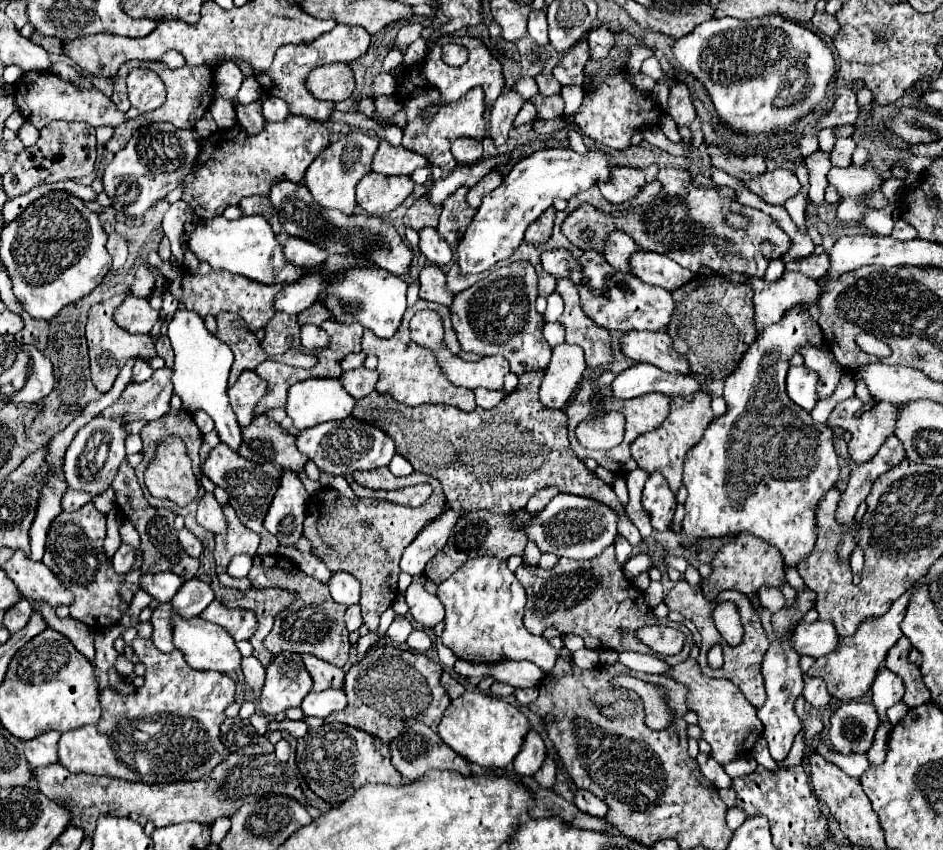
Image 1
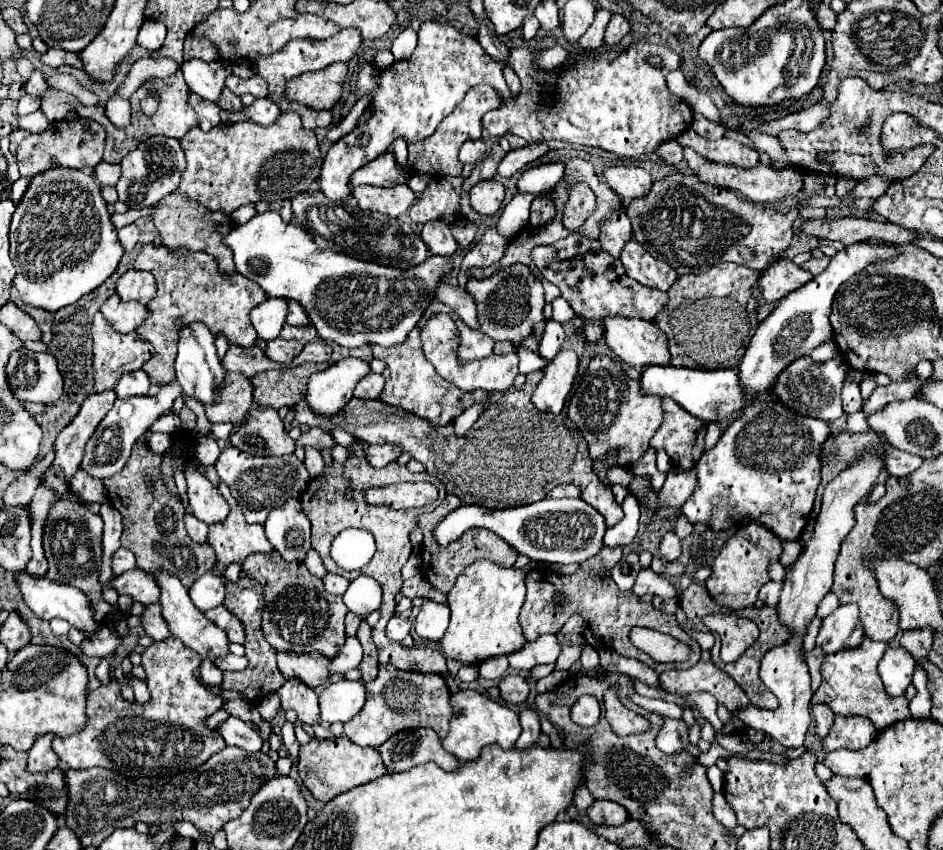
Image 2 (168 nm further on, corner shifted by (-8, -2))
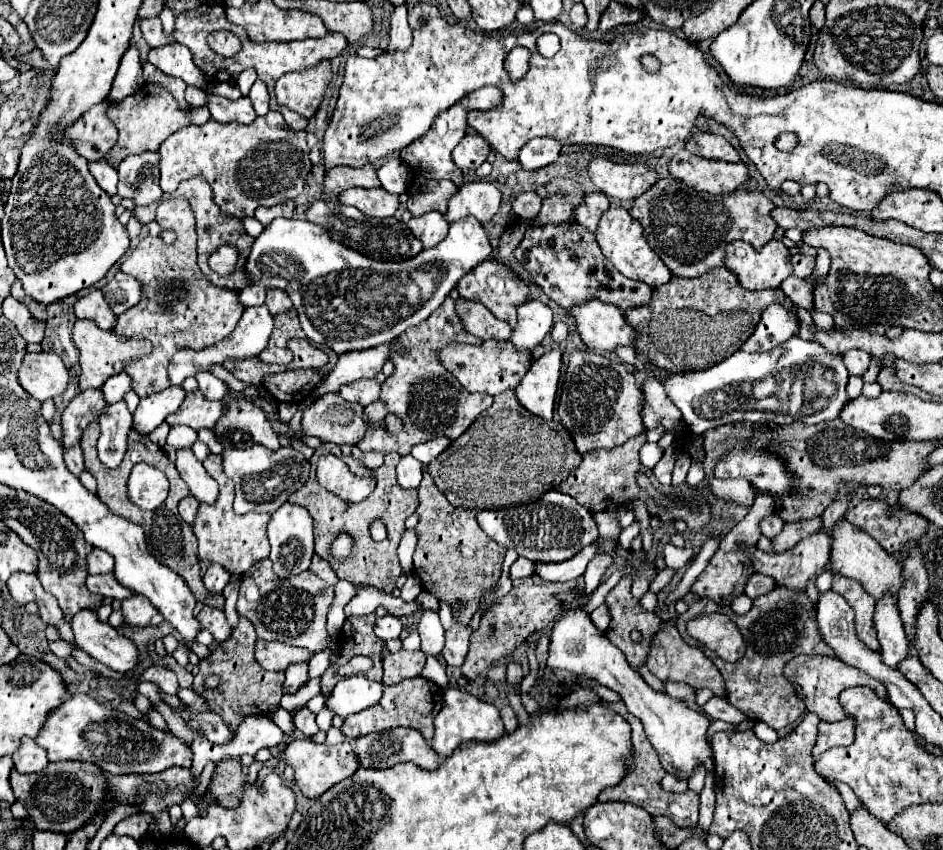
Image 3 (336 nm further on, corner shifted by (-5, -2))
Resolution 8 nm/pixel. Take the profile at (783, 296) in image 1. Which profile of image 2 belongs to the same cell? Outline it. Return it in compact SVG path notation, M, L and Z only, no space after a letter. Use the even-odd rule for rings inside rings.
M780 256L760 272L758 286L762 286L760 292L766 302L778 302L782 296L786 296L786 292L792 292L794 288L806 284L806 280L812 280L812 274L804 272L792 260Z

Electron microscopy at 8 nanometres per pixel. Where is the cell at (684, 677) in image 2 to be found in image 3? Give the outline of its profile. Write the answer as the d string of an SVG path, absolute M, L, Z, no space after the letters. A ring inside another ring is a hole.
M671 620L665 624L665 628L653 640L653 648L649 654L649 670L657 678L661 678L663 682L667 682L667 680L669 682L685 682L695 692L709 688L715 696L727 696L727 688L725 688L725 680L723 680L721 672L715 668L715 664L699 648L683 642L683 638L679 636L679 632Z

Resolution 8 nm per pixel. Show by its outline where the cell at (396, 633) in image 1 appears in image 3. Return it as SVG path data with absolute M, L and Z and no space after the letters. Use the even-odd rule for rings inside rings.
M385 614L383 618L377 618L377 622L375 622L375 634L381 640L401 638L401 632L403 632L403 622L391 614Z

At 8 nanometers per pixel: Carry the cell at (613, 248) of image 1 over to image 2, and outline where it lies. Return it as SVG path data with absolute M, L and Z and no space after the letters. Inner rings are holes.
M614 210L602 224L600 224L600 244L604 248L604 252L608 252L610 256L618 258L618 252L622 250L622 244L626 244L626 240L630 240L632 236L632 228L630 228L630 218L626 216L624 210Z

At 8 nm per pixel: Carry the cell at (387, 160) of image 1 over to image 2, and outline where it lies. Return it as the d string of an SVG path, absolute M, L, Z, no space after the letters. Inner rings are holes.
M386 152L382 156L378 156L378 160L372 160L370 164L358 168L352 176L350 176L350 190L362 184L370 184L370 186L396 186L400 182L408 182L412 176L412 168L400 168L394 162L394 154Z

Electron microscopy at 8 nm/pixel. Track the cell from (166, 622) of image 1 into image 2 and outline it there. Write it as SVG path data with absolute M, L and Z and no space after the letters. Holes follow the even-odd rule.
M148 604L140 618L142 618L142 628L144 628L144 632L146 632L152 640L158 642L158 640L166 640L166 636L170 636L168 624L166 624L166 620L162 618L162 612L160 612L160 606L158 606L158 604Z

